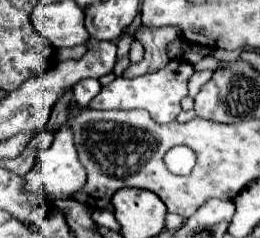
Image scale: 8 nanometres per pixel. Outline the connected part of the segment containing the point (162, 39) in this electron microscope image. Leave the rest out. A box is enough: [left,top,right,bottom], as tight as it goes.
[124,24,181,78]

